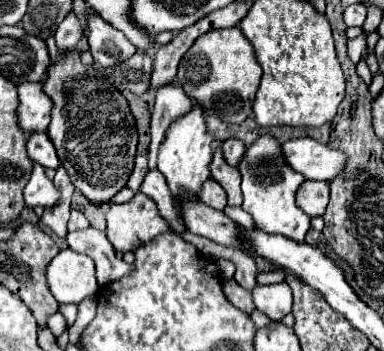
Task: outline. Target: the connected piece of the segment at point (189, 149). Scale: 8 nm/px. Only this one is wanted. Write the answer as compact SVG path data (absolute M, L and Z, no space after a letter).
M193 105L193 109L181 117L177 117L177 121L173 121L173 127L169 127L169 131L165 133L165 141L161 143L159 149L159 171L165 175L171 193L175 197L175 207L179 209L179 189L191 189L195 193L201 191L203 181L209 179L209 163L213 159L213 151L215 151L215 137L209 133L209 129L205 129L205 117L203 117L203 109L201 105Z

